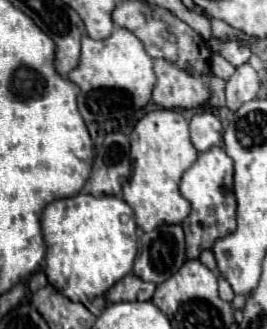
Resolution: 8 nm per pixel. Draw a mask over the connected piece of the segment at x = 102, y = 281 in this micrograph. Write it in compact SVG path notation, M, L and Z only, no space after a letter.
M75 195L67 199L53 201L45 207L41 215L41 227L43 227L43 239L47 245L45 255L45 275L49 283L69 297L75 303L85 305L85 297L93 301L95 297L105 295L105 291L131 273L133 259L137 255L137 225L133 217L133 209L121 199L121 197L93 197L93 195Z

